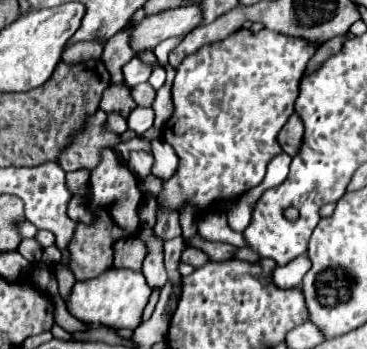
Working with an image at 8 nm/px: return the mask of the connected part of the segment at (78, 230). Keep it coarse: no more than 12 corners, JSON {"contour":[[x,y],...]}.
{"contour":[[111,147],[91,171],[87,207],[67,245],[75,281],[113,265],[139,233],[143,191]]}

